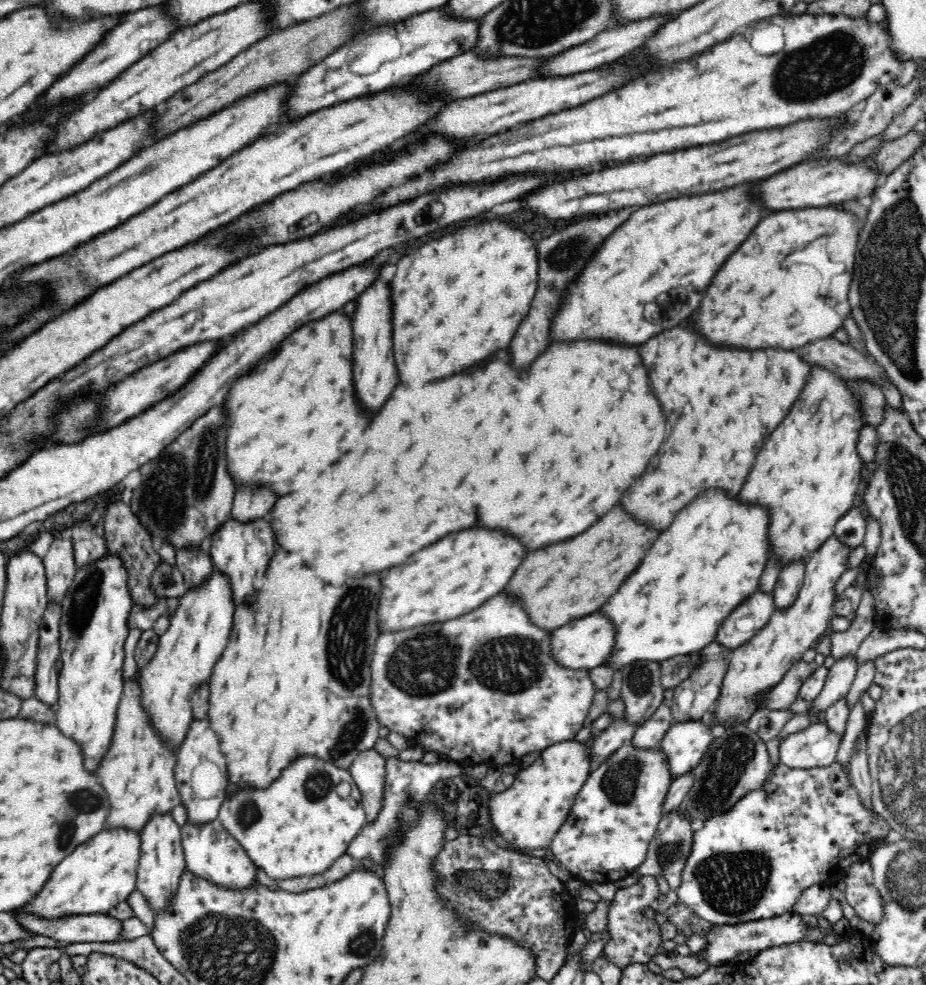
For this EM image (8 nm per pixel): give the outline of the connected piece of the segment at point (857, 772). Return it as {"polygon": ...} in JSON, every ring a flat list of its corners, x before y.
{"polygon":[[863,730,856,741,848,771,850,772,850,780,854,784,854,789,856,789,856,793,860,797,860,802,869,810,873,810,871,777,866,754,867,744,866,730]]}

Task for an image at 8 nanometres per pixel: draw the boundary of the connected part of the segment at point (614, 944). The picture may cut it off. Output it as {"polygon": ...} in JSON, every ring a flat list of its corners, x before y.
{"polygon":[[641,876,634,885,616,891,607,912,609,939,602,954,618,968,623,969,636,962,648,964,652,956,661,951,661,927,654,919,659,896,658,883,652,876]]}

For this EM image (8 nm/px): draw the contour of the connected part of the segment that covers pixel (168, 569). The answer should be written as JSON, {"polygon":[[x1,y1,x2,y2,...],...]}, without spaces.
{"polygon":[[161,559,156,570,150,576,150,589,160,598,180,597,186,594,187,588,183,574,177,565,168,565]]}

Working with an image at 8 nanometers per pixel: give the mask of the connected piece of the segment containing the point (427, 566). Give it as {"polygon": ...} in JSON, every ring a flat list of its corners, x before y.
{"polygon":[[484,528,454,532,438,540,382,576,378,606,380,630,400,632,406,628,446,622,472,612,508,584,524,554,526,550,516,538]]}

